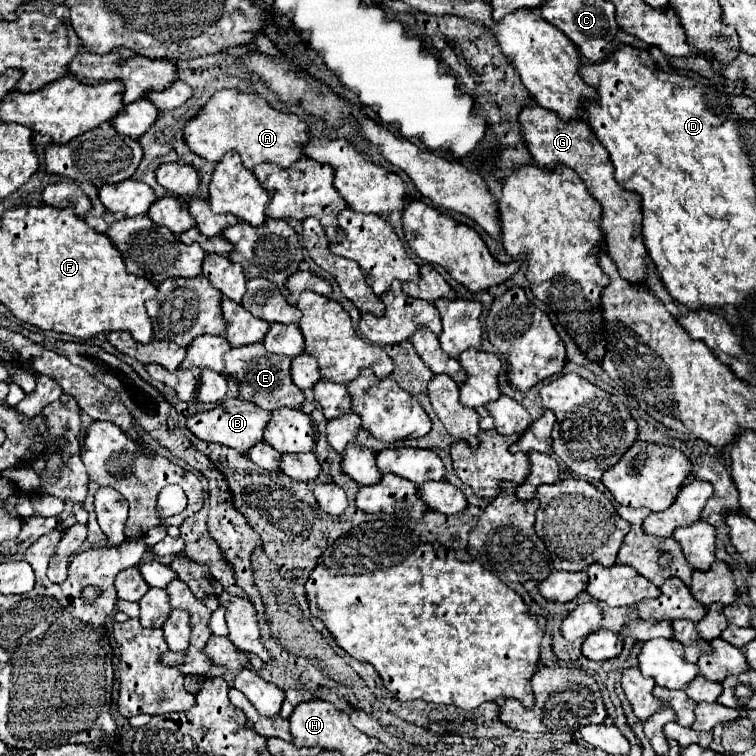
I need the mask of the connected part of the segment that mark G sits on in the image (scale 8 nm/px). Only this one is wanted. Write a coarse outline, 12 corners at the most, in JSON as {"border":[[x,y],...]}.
{"border":[[528,106],[526,146],[542,168],[572,168],[602,206],[620,276],[646,284],[642,202],[614,180],[584,120]]}

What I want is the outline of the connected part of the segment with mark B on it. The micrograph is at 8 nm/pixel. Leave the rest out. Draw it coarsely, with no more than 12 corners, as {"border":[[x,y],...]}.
{"border":[[230,398],[190,416],[204,442],[246,454],[272,414]]}

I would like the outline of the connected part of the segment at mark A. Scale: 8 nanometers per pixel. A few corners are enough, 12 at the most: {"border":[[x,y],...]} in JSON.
{"border":[[224,88],[184,124],[194,154],[248,170],[302,158],[308,126]]}

